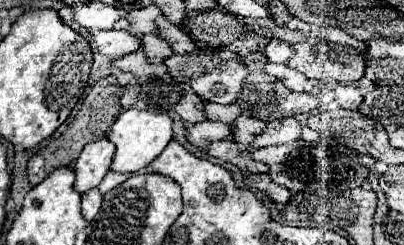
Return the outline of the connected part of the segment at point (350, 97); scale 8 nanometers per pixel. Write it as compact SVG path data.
M341 85L335 89L341 107L345 109L359 109L359 105L363 103L363 95L359 93L359 89L355 85Z

